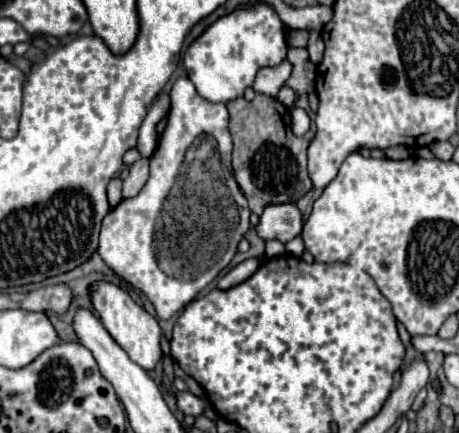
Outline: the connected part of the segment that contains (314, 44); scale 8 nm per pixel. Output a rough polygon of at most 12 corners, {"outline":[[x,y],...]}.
{"outline":[[309,31],[307,50],[310,60],[318,65],[325,45],[319,32]]}

